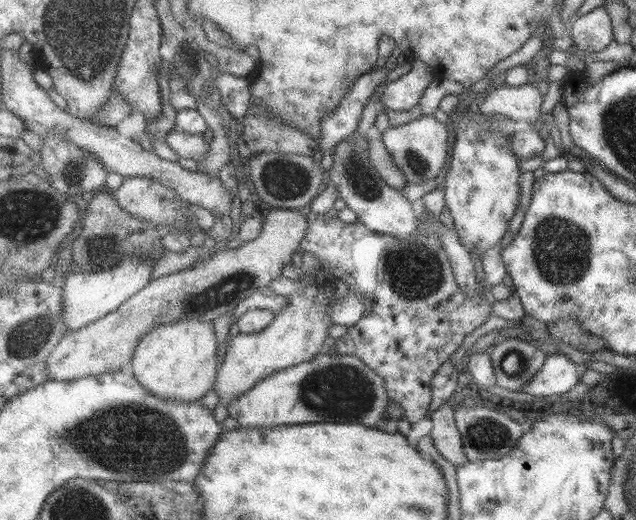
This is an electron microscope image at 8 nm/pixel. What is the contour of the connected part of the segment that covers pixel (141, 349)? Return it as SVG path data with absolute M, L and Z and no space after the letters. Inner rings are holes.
M194 319L157 327L138 345L132 361L134 376L158 397L184 402L201 400L218 379L218 344L214 322Z

